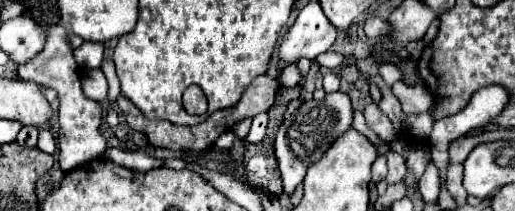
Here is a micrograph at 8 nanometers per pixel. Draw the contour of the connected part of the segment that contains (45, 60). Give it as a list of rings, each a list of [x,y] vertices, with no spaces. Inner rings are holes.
[[[51,25],[49,27],[49,37],[45,43],[45,49],[37,59],[31,59],[29,63],[23,63],[17,67],[17,77],[25,81],[35,81],[43,87],[53,87],[59,93],[59,135],[57,135],[57,145],[59,145],[59,165],[61,167],[75,167],[75,165],[85,165],[91,159],[103,155],[107,151],[107,141],[101,135],[101,119],[103,119],[103,109],[99,103],[91,101],[85,97],[81,91],[81,81],[77,75],[77,63],[73,57],[73,49],[67,43],[67,29],[61,25]]]

